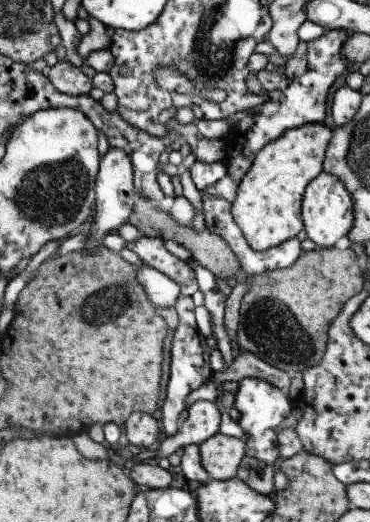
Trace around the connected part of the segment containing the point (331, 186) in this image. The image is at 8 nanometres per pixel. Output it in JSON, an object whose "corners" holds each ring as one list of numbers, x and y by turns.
{"corners":[[322,172,315,177,304,190,302,198,301,216,304,231,316,248,329,248,334,246,338,239,346,237,354,225,354,203,352,196,344,182,332,174]]}

